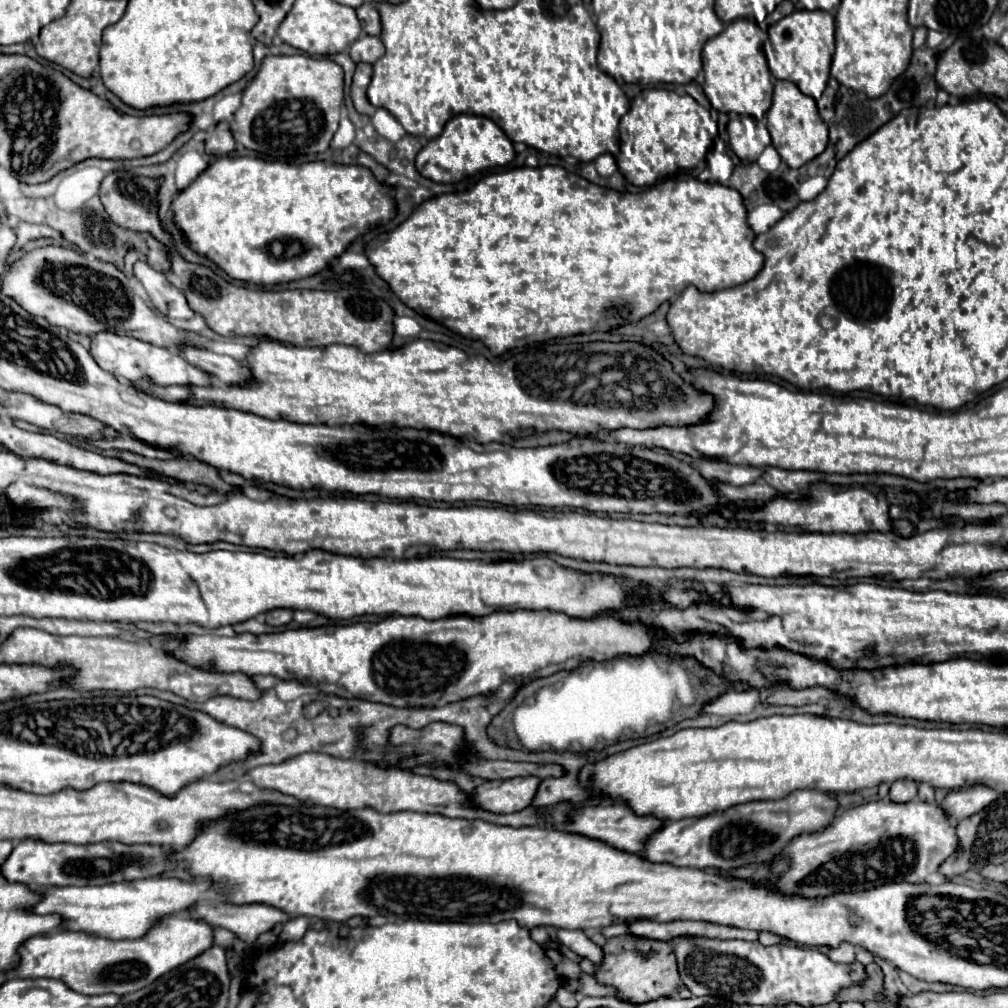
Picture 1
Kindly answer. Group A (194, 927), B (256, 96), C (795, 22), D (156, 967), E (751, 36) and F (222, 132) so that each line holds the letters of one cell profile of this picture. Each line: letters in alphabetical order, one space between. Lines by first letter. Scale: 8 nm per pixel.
A D
B
C
E
F

